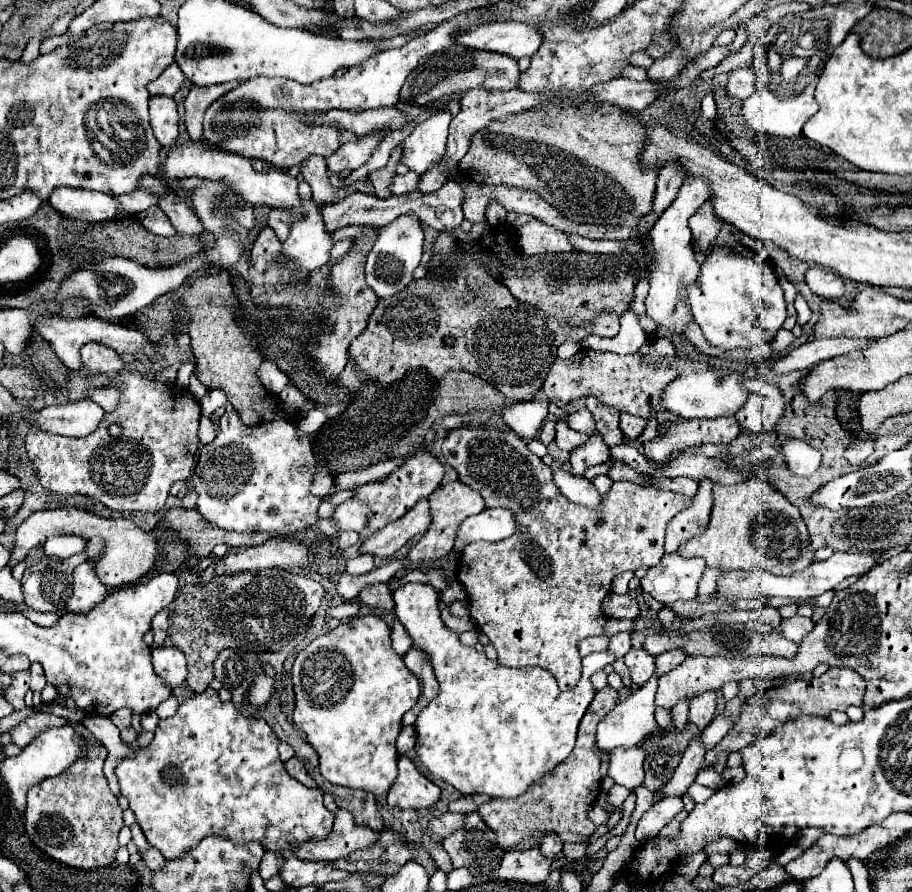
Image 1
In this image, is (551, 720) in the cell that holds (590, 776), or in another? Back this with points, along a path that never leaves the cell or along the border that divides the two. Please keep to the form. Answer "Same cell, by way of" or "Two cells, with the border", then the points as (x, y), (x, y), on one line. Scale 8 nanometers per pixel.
Two cells, with the border (542, 776), (549, 773), (558, 763), (565, 761), (566, 757), (570, 756), (570, 753), (572, 753), (576, 746), (577, 730), (580, 721), (590, 706)

